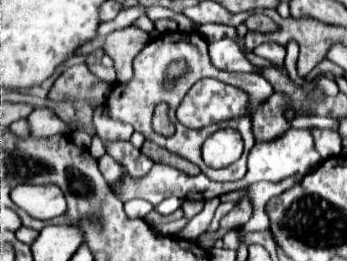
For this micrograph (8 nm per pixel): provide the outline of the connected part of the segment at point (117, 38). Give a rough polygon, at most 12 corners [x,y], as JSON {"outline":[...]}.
{"outline":[[131,25],[85,43],[75,54],[102,46],[118,82],[132,78],[132,60],[149,40]]}

